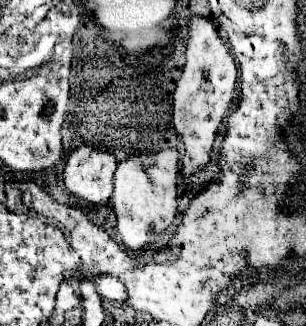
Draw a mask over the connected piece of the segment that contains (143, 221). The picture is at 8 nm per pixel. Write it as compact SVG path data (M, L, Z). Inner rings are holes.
M125 158L113 176L113 210L117 214L117 230L123 244L131 252L141 252L147 248L149 232L163 236L165 230L175 222L177 188L143 188L143 162Z

